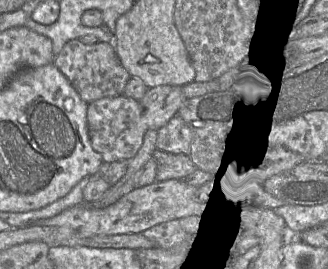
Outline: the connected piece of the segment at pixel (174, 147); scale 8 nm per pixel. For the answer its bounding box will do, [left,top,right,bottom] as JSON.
[156,114,192,155]

